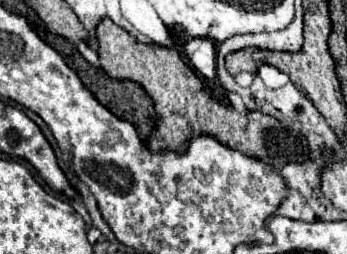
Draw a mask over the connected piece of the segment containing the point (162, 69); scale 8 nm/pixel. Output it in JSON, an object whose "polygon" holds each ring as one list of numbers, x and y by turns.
{"polygon":[[109,19,97,25,97,41,99,41,99,63,107,71,107,75,117,79,139,81,147,91,147,95,153,99,157,123,147,139,147,147,151,151,181,149,191,137,209,133,219,141,223,141,225,145,239,149,247,155,259,157,275,167,281,167,289,161,307,159,307,149,303,149,301,137,293,131,293,143,291,143,291,131,285,127,283,133,283,125,275,117,257,111,247,111,247,115,239,115,235,107,215,101,201,83,201,79,181,59,177,49,163,47,157,43,151,45,139,43,133,35,129,35]]}

